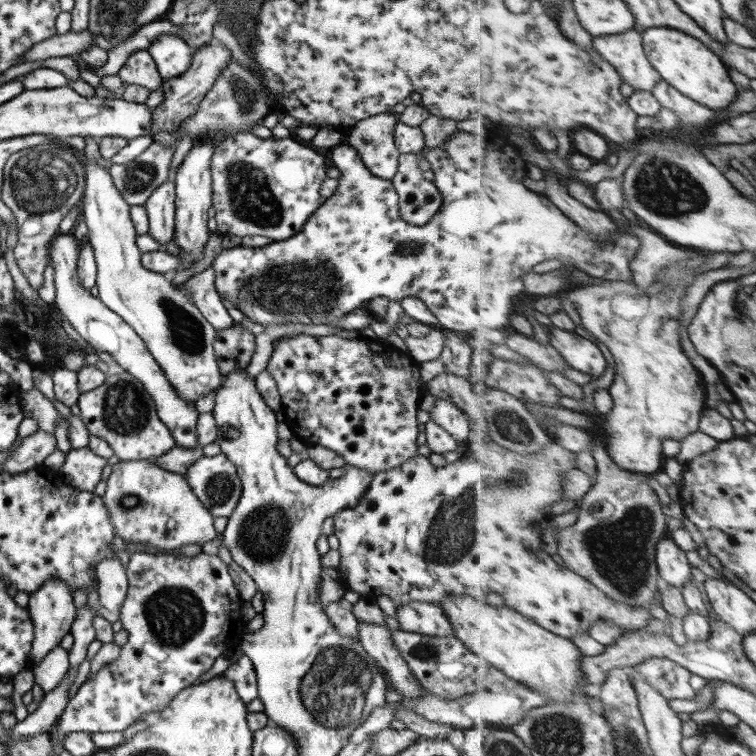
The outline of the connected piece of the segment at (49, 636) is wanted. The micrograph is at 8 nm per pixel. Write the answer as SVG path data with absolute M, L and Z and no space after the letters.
M49 578L45 583L38 587L29 596L28 611L32 616L34 624L34 638L32 648L29 650L27 660L30 662L28 668L35 668L39 662L49 653L54 650L61 640L71 632L72 624L74 623L77 609L73 601L73 593L69 586L59 578Z

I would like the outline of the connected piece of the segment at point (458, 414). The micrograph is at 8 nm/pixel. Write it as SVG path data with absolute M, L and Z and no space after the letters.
M437 398L429 414L434 422L437 422L457 440L458 444L463 445L466 442L471 424L466 413L462 412L453 402Z

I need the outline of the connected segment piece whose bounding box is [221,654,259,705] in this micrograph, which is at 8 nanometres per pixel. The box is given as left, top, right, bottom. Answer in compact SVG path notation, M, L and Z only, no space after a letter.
M243 654L221 675L233 681L234 688L245 705L250 704L254 698L258 698L257 674L253 662L246 655Z

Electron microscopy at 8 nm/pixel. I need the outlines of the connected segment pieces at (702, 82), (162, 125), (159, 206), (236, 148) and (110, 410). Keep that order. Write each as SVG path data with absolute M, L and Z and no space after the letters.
M669 27L650 28L643 33L648 59L663 78L679 87L684 94L706 106L725 109L739 96L736 82L730 78L730 70L722 58L698 38L682 30Z
M211 42L204 45L204 47L194 52L192 64L190 64L190 68L186 70L186 73L178 78L163 81L161 86L164 92L164 101L153 109L152 134L150 137L154 137L158 131L175 132L185 118L195 114L199 102L213 85L213 82L216 82L220 72L230 64L230 60L234 60L231 50L222 43L220 45L220 43L218 42L218 46L214 46Z
M170 174L170 180L160 184L143 204L149 218L149 235L159 244L159 249L166 251L166 244L173 240L175 234L175 182Z
M248 131L246 133L234 133L228 136L224 142L216 146L211 158L211 181L213 188L212 208L216 210L216 212L214 212L214 214L216 214L215 221L217 222L216 232L221 236L240 236L241 238L243 236L266 236L266 238L270 238L272 241L281 241L285 238L290 238L293 234L298 233L299 230L302 229L306 220L308 220L311 214L321 205L320 185L323 180L328 178L326 176L326 170L326 160L324 160L324 156L304 146L301 140L294 140L290 137L271 137L267 140L262 140L262 138L258 138L258 136L254 136L254 134Z
M129 372L106 376L104 384L98 388L81 393L77 402L80 408L79 417L91 432L91 435L105 440L120 461L153 460L166 454L174 448L176 441L169 428L160 420L157 408L151 394L147 393L144 385Z

